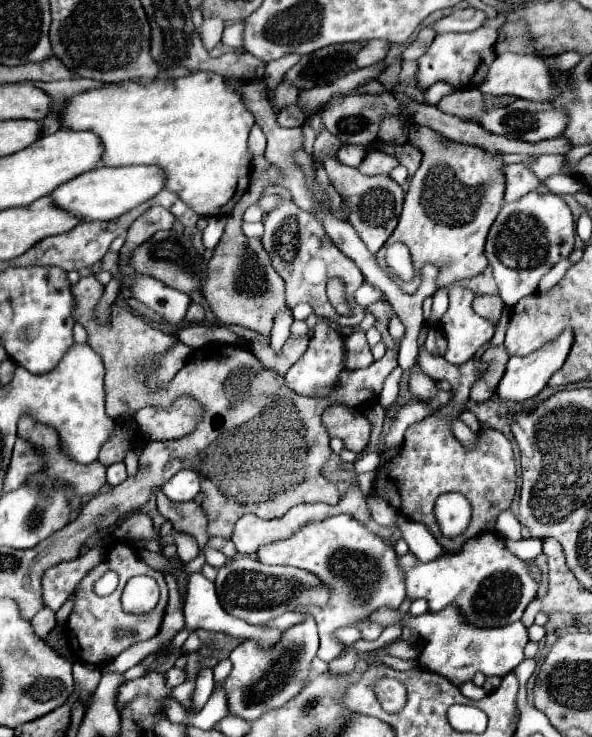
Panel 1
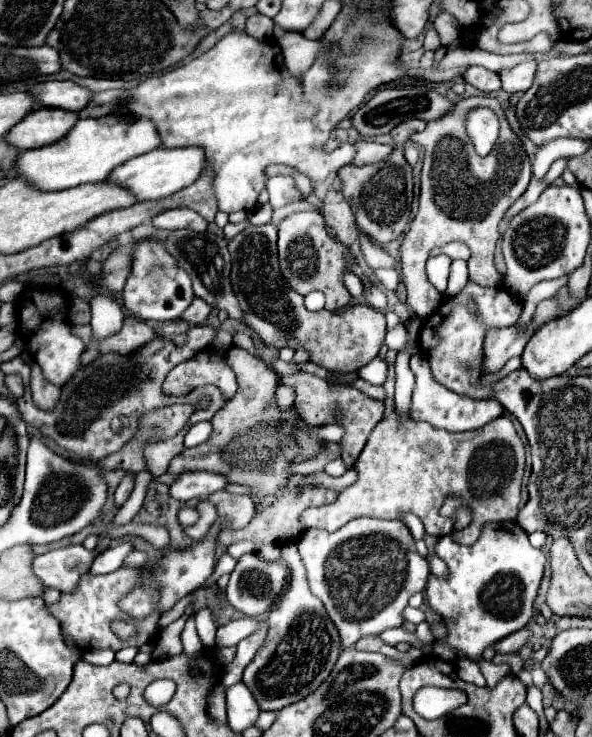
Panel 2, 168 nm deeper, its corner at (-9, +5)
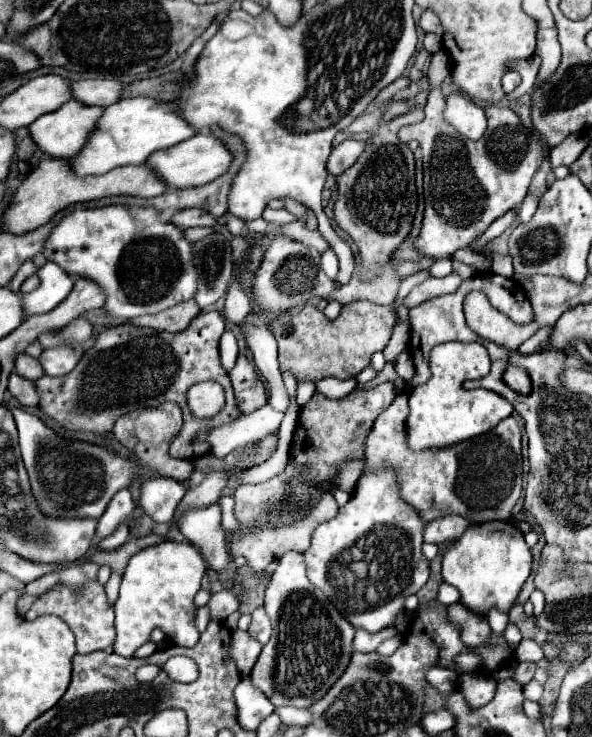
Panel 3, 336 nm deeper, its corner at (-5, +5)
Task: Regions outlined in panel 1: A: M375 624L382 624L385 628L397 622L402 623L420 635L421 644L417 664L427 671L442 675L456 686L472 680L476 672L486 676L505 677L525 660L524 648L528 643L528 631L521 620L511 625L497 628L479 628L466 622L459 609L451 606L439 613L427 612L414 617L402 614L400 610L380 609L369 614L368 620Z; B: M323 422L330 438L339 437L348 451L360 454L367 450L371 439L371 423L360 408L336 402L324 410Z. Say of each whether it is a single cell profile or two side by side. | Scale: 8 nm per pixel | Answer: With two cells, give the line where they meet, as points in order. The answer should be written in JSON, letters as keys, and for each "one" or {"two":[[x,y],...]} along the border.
{"A":"one","B":"one"}

